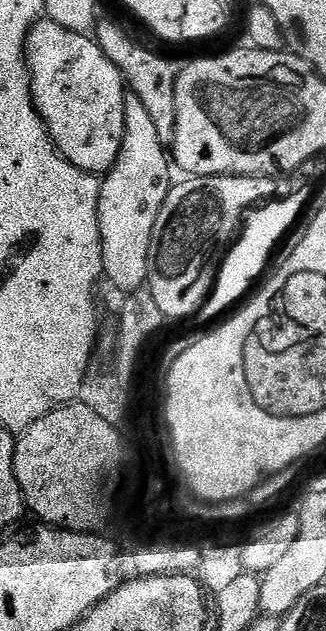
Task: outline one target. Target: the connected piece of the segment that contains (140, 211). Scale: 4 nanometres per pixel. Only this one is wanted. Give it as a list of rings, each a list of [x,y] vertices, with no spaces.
[[[132,89],[123,96],[126,113],[122,150],[100,185],[98,216],[100,240],[103,243],[103,268],[108,279],[123,292],[143,287],[148,278],[149,246],[154,223],[174,183],[172,162],[153,118],[146,111],[142,98]]]

